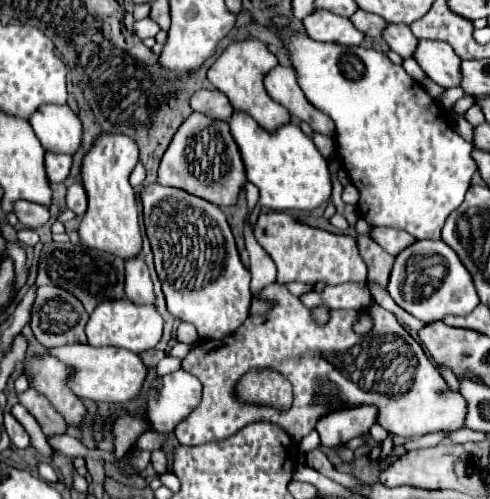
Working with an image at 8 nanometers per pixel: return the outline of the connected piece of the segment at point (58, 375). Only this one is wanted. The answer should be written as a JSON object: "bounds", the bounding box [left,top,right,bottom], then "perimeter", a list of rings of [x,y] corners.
{"bounds":[30,354,86,426],"perimeter":[[[44,354],[40,360],[30,362],[30,376],[34,388],[48,396],[52,406],[64,416],[68,426],[78,426],[86,408],[76,394],[68,388],[68,370],[56,358]]]}

